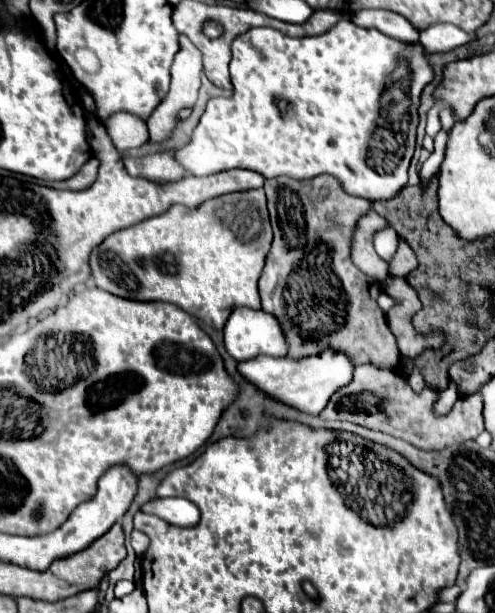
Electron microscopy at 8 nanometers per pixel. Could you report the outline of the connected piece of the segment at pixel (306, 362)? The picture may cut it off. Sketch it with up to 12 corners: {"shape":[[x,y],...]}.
{"shape":[[345,351],[255,357],[239,371],[267,395],[319,415],[353,379]]}

